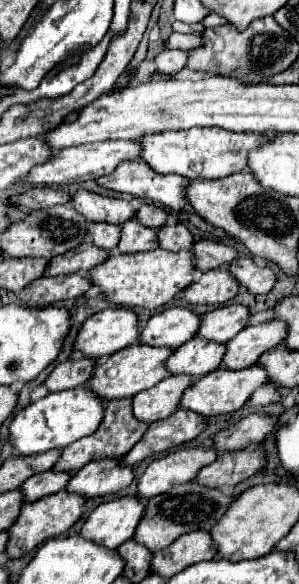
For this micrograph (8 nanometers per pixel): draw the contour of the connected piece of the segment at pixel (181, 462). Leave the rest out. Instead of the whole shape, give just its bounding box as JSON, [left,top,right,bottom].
[138,447,218,501]

